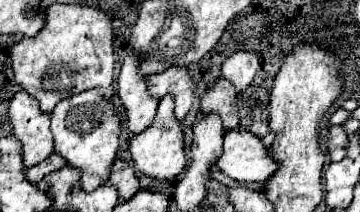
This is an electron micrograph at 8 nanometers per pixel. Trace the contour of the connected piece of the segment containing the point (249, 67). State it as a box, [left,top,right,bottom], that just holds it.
[221,50,261,92]

